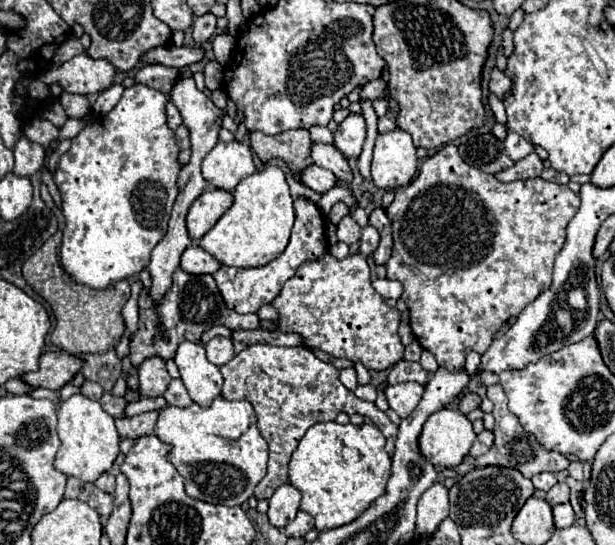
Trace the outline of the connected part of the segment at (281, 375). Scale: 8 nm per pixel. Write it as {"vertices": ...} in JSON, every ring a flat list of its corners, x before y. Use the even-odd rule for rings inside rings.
{"vertices":[[250,344,240,354,236,354,228,364,220,366,224,376,222,396,226,400,248,400,254,406,258,418,258,430,262,438,268,442,270,458,268,458,268,474,260,480,254,490,258,500,270,498,274,490,288,482,288,462,292,452,296,450,304,432,318,422,334,420,336,414,346,412,368,416,386,438,386,452,394,452,394,442,398,434,398,426,386,416,386,412,378,410,374,402,360,400,354,392,350,392,338,378,338,370,322,362,310,348,292,346,280,348,270,344]]}

